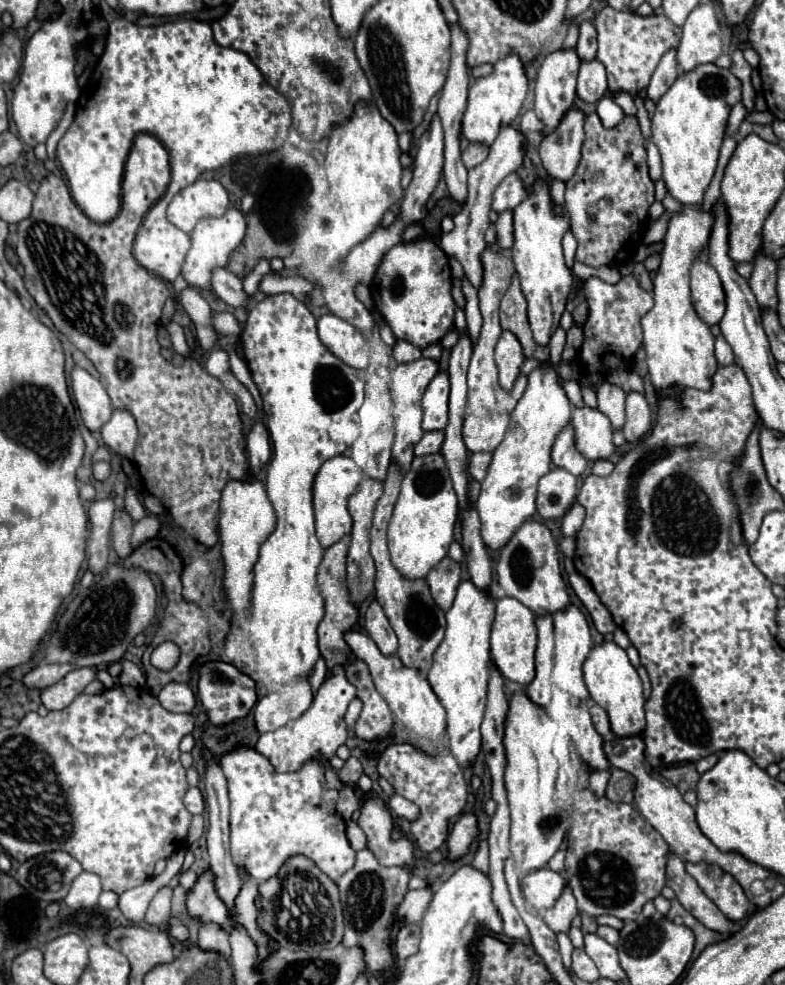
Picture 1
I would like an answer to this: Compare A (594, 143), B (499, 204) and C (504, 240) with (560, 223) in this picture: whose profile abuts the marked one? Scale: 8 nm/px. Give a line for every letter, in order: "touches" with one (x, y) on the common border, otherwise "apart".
A: touches (568, 218)
B: touches (520, 201)
C: touches (513, 229)

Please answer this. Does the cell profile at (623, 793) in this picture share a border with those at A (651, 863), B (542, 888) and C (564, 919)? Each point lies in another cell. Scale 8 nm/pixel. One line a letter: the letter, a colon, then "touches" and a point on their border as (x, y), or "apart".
A: touches (617, 801)
B: apart
C: apart

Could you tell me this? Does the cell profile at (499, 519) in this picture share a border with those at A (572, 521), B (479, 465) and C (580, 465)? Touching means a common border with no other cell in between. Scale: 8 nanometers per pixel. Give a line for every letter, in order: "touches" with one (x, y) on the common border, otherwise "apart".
A: apart
B: touches (487, 468)
C: touches (554, 441)

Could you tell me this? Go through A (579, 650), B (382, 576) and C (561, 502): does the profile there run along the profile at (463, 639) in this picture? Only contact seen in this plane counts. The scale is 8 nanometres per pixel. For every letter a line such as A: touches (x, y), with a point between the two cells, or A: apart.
A: apart
B: touches (439, 644)
C: apart

